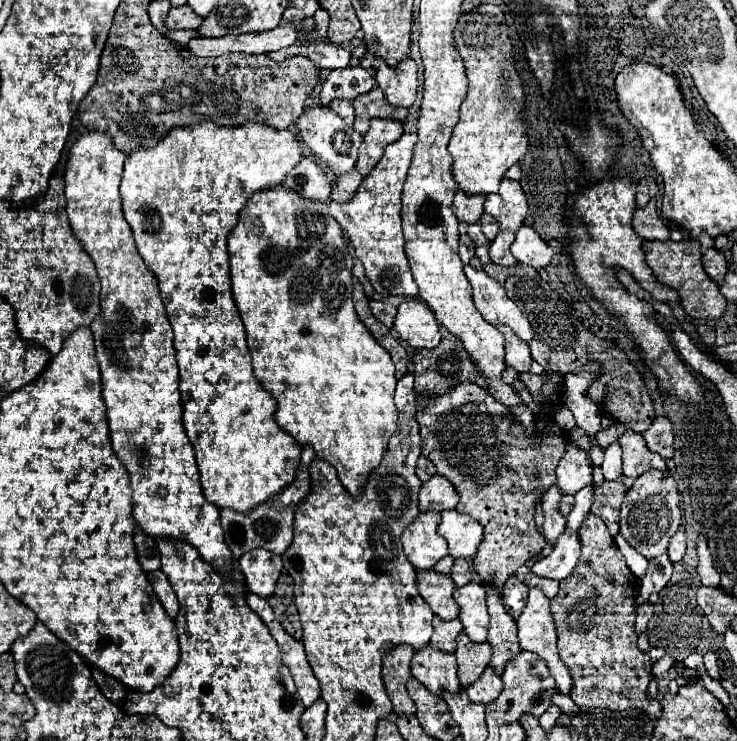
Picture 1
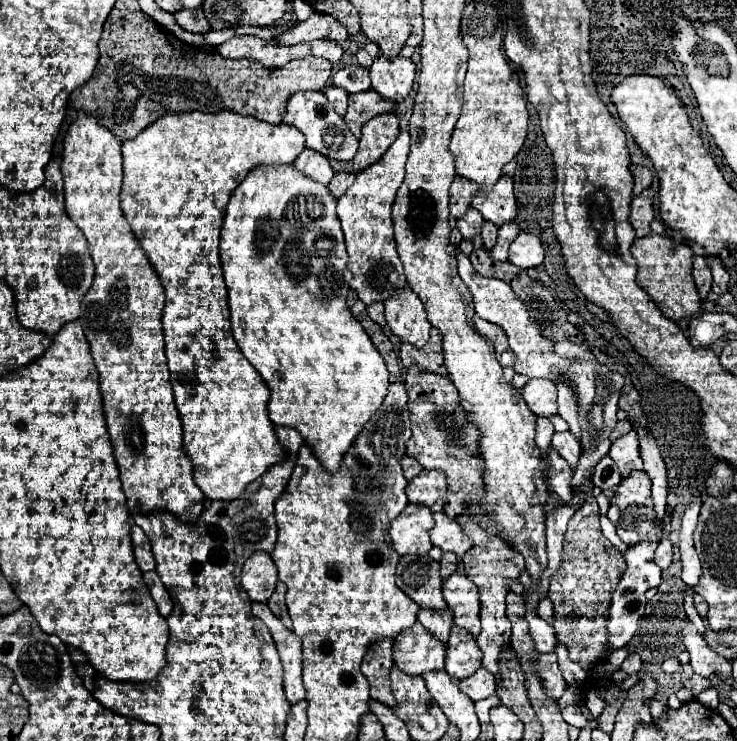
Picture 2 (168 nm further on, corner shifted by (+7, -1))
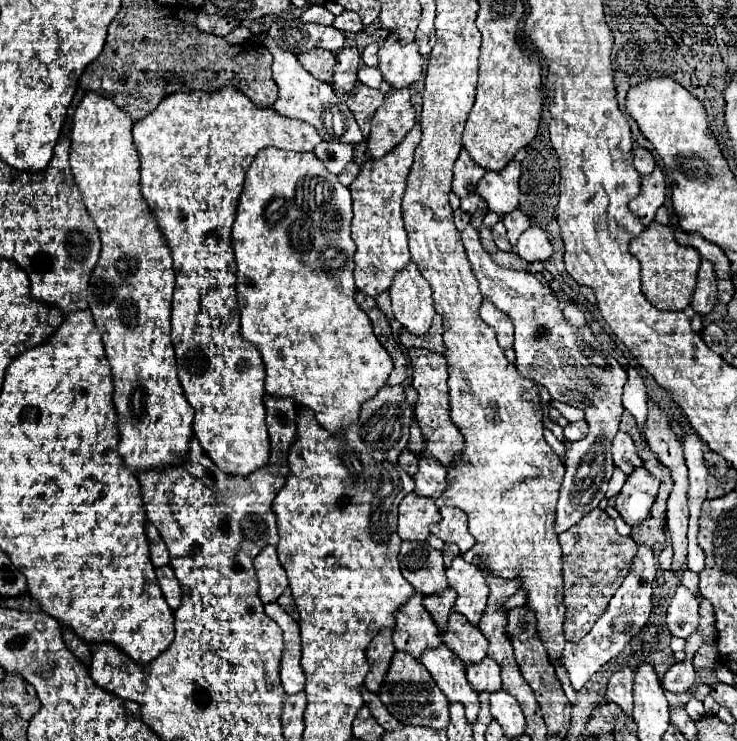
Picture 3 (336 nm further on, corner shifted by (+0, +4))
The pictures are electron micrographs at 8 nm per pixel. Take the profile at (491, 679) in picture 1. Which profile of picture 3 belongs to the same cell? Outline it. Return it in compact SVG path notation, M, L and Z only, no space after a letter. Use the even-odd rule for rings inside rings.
M485 657L479 663L467 665L467 679L469 679L471 687L479 693L481 691L493 693L493 691L501 689L501 669L491 657Z

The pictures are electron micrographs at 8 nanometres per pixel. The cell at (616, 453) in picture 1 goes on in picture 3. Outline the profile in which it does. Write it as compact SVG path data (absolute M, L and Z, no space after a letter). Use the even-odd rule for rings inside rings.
M615 467L613 475L611 475L611 479L609 479L609 489L607 489L605 497L613 497L613 495L617 495L617 493L621 491L621 487L623 487L625 479L627 479L627 475L625 475L621 469L617 469L617 467Z

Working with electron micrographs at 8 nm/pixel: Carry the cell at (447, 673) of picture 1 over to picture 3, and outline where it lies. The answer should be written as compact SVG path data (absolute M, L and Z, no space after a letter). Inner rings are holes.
M415 593L399 611L397 611L397 625L393 629L393 643L397 651L411 653L415 659L431 647L439 647L441 631L437 629L435 621L423 607L423 595Z

